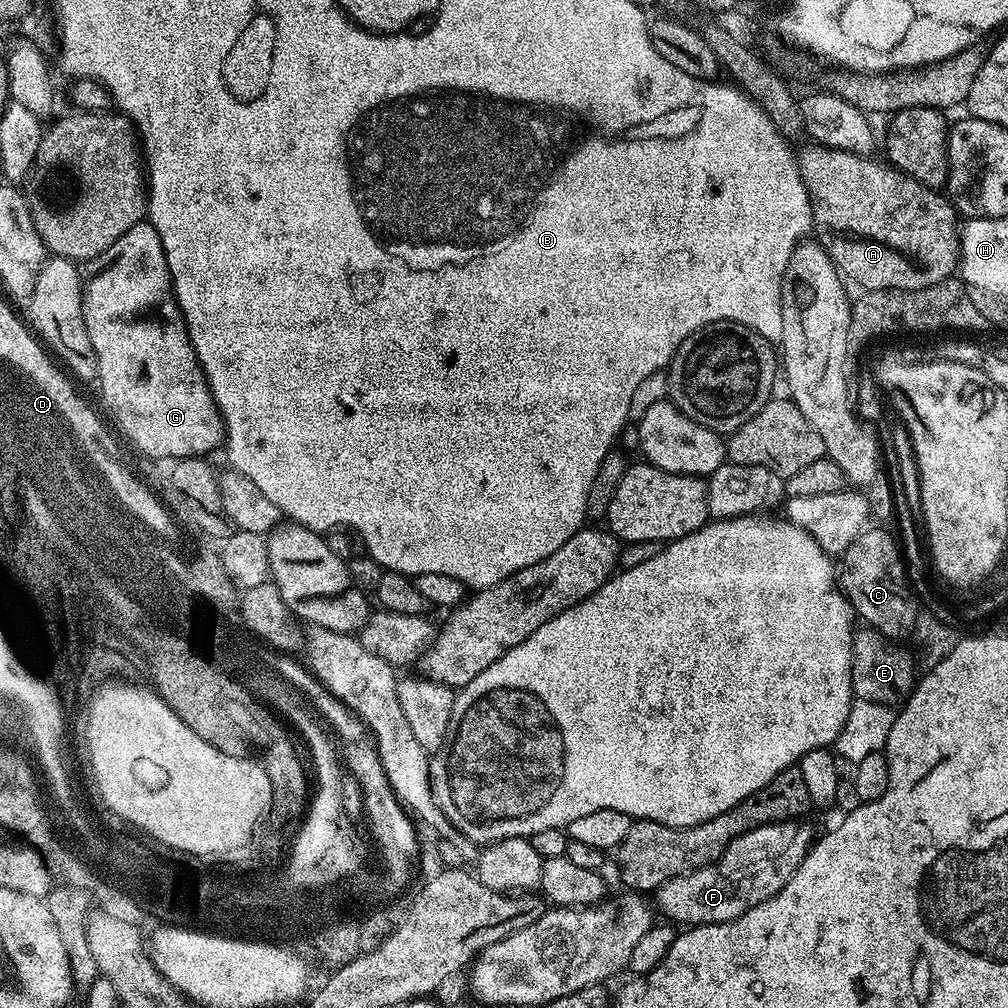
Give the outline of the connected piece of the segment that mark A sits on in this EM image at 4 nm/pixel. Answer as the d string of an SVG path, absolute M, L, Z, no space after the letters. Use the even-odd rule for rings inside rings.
M808 142L803 145L796 156L796 165L800 168L800 177L808 191L810 206L812 207L812 226L815 239L819 245L825 249L839 271L843 273L849 281L853 280L856 284L861 284L864 290L876 288L893 288L894 290L921 290L922 287L934 286L935 283L949 279L957 271L960 262L960 235L958 231L958 213L952 207L951 200L947 195L939 191L922 186L916 180L911 180L900 172L897 168L889 166L887 163L874 160L867 156L856 156L854 153L845 152L842 149L828 148L815 142Z

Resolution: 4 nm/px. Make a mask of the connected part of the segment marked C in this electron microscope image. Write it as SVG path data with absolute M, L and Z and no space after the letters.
M868 526L861 533L860 537L842 553L844 568L842 564L842 588L852 604L853 613L860 616L865 625L874 632L880 632L883 636L889 638L900 638L913 631L918 613L917 596L912 591L912 585L909 583L909 571L906 567L906 561L902 555L901 545L897 537L887 532L888 528L884 526Z

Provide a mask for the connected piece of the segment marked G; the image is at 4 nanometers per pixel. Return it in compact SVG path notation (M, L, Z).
M141 222L130 226L114 246L110 246L105 252L97 256L94 261L95 267L100 267L100 272L96 272L92 277L87 277L84 286L84 321L86 322L86 334L90 334L90 346L94 346L96 355L96 375L100 392L104 395L104 404L112 411L115 427L137 448L140 452L145 452L148 456L157 456L160 460L171 461L173 458L183 458L186 456L207 457L207 452L212 452L216 447L225 443L224 420L220 416L218 406L212 397L210 386L204 377L202 366L194 354L194 346L188 337L188 331L184 325L184 319L180 313L179 306L176 305L172 295L172 279L170 270L166 266L166 254L162 250L162 238L158 238L158 230L150 222Z

